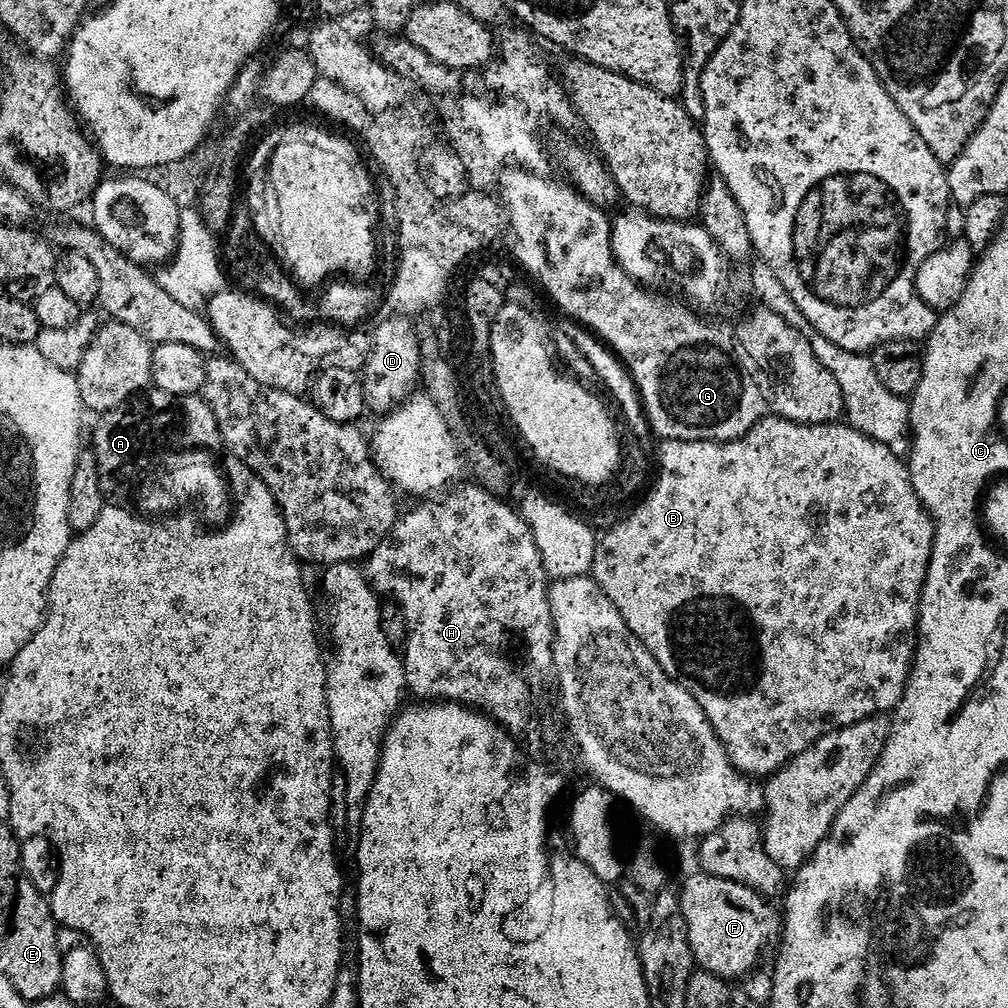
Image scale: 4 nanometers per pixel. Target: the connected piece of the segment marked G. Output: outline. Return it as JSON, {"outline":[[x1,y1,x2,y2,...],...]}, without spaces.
{"outline":[[512,166,509,167,509,169,509,172,504,170,499,173,498,196,504,205,505,211,508,213,508,228,510,229,510,235,512,234,512,252,516,255,517,260,515,260,515,263,519,265,521,269,524,267,525,270,528,271,546,291,548,291,549,298,552,299,562,311,564,311,563,315,565,317,571,318,583,325,584,328,591,330,605,345,607,345,609,349,611,349,613,353,615,353,617,357,619,357,624,367,627,368,628,373,635,384,636,391,639,393,639,400,643,405,643,412,647,417,648,427,651,428,651,431,655,433,657,437,663,438,664,440,733,440,734,438,741,436,741,434,748,430,750,426,756,424,756,421,761,420,763,416,782,416,785,420,796,420,800,424,831,424,841,419,844,411,844,403,842,402,842,394,838,390,838,382,834,382,834,374,830,374,830,370,826,370,826,366,822,366,822,362,818,362,814,350,810,350,810,342,806,342,806,338,802,338,802,334,798,334,798,330,794,330,794,326,790,326,790,322,786,322,778,314,771,312,769,308,760,306,757,307,758,310,753,316,748,316,745,320,738,321,737,324,723,324,723,322,720,321,723,319,705,318,703,315,697,314,687,303,679,302,680,304,675,304,672,300,659,300,659,298,656,297,659,295,657,295,651,287,640,284,633,278,633,276,626,274,626,270,622,270,622,266,618,266,618,262,612,253,612,221,609,213,604,213,607,211,605,211,601,205,591,204,591,202,589,202,584,196,581,196,575,188,569,186,567,183,564,183,564,185,559,184,556,180,547,180,549,178,547,175,539,172,528,172,525,168,519,166]]}

